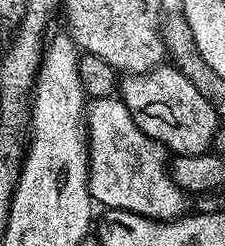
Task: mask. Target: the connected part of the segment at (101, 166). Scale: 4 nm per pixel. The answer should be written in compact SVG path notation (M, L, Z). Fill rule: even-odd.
M119 97L91 99L87 113L91 198L100 208L137 213L146 219L170 221L188 210L189 196L175 183L169 166L169 151L137 127Z

